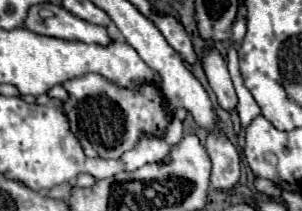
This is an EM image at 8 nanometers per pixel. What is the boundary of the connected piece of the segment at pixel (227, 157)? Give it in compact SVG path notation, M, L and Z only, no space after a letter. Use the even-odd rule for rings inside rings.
M210 132L204 146L212 160L212 190L226 192L234 188L240 180L240 156L232 142L224 134Z

